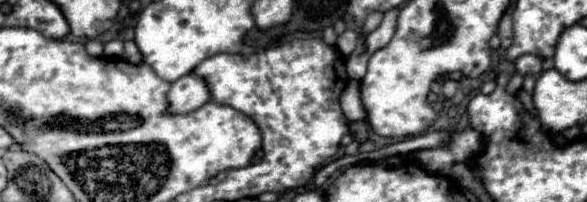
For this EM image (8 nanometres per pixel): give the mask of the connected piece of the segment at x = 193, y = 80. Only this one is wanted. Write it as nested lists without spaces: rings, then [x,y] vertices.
[[[189,73],[177,79],[169,91],[169,111],[171,113],[189,113],[199,109],[209,99],[209,87],[205,79],[195,73]]]

